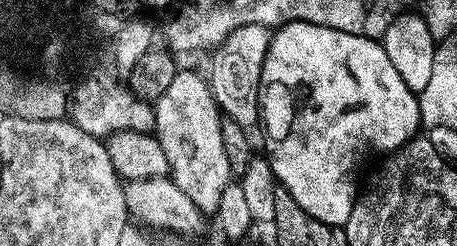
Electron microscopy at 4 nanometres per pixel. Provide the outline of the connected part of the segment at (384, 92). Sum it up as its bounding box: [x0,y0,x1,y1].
[256,18,422,222]

